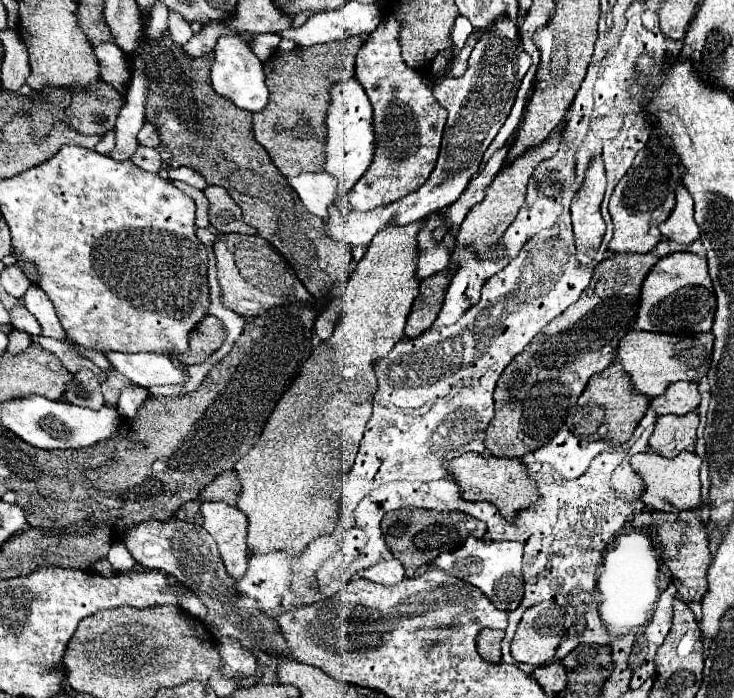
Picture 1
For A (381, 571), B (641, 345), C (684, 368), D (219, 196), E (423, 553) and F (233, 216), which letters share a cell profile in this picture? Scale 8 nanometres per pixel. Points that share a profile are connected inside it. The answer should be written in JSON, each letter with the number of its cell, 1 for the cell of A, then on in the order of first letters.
{"A":1,"B":2,"C":2,"D":3,"E":4,"F":3}

